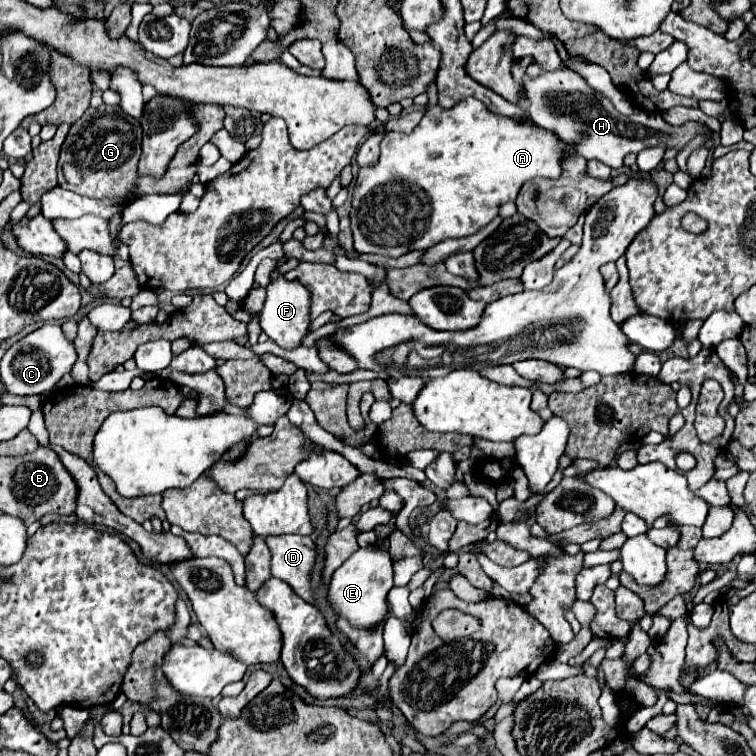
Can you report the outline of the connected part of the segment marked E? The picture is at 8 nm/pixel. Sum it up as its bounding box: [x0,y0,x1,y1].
[328,547,392,627]

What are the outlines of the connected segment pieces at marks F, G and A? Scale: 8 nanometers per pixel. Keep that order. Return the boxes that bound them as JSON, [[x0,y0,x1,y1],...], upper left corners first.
[[260,277,310,349],[58,105,224,199],[350,97,574,257]]

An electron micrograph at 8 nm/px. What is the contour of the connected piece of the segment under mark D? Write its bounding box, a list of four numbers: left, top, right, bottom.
[268,535,316,603]

